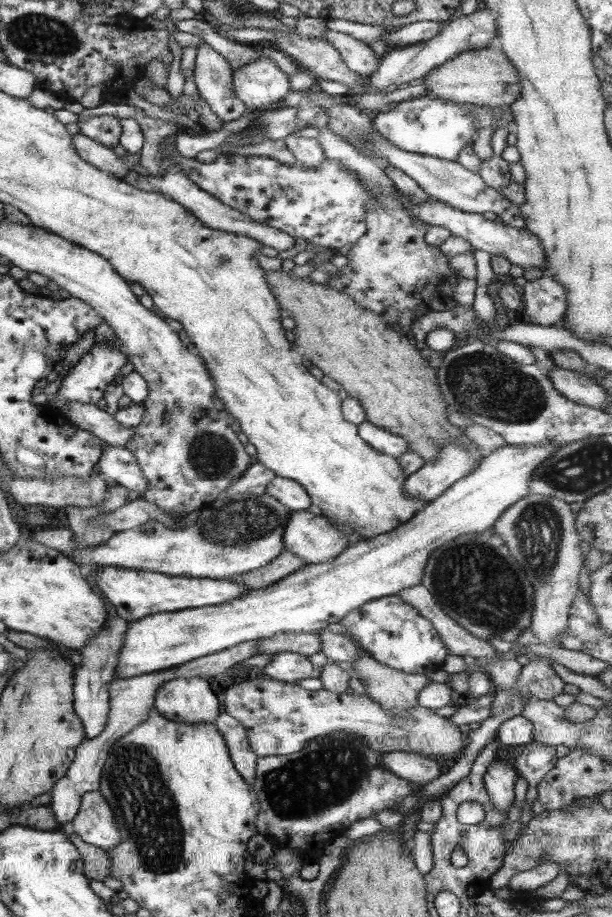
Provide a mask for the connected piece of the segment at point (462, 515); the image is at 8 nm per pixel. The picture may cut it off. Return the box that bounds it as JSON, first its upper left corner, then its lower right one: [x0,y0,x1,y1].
[115,444,562,679]

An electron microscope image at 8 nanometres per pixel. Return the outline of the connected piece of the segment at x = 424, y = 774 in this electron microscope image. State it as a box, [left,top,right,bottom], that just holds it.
[382,752,442,784]

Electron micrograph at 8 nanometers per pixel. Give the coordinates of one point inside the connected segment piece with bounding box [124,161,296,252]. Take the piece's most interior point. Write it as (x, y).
(175, 183)

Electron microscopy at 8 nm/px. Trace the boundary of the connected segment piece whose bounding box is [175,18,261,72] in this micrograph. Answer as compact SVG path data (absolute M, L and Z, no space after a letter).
M196 18L176 20L175 28L202 38L204 43L209 44L216 52L222 53L226 57L226 61L234 72L245 64L261 58L260 51L254 50L250 45L222 36L206 21Z

